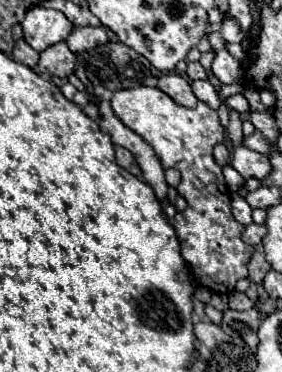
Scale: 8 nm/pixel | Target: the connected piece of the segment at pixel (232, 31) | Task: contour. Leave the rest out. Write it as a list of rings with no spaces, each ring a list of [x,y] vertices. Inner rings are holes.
[[[229,19],[221,25],[221,39],[223,39],[225,47],[229,43],[241,43],[243,41],[243,33],[239,33],[239,21],[237,19]]]

